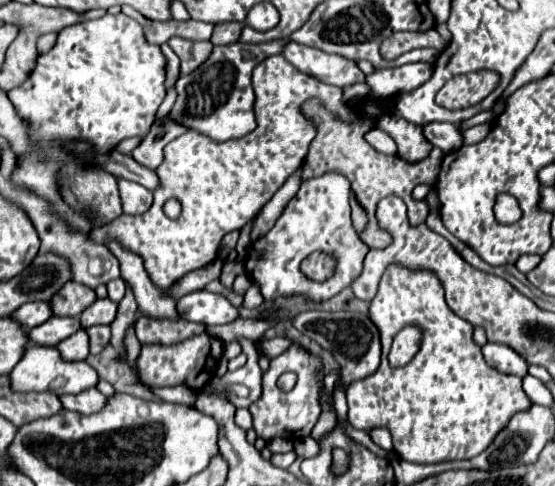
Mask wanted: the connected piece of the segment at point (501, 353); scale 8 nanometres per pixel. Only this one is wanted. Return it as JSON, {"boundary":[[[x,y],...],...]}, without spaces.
{"boundary":[[[486,344],[482,348],[484,352],[484,358],[486,362],[504,372],[504,374],[514,374],[514,376],[520,376],[524,378],[528,374],[528,364],[524,362],[524,358],[520,358],[520,354],[516,354],[510,346],[504,346],[504,344]]]}

